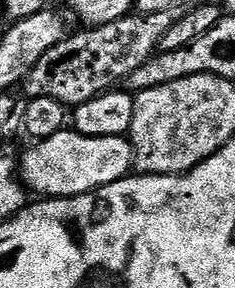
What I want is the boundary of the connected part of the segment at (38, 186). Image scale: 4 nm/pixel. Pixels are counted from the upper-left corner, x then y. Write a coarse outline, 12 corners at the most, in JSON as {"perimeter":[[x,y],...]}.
{"perimeter":[[64,130],[29,146],[42,198],[95,192],[134,168],[126,136]]}

